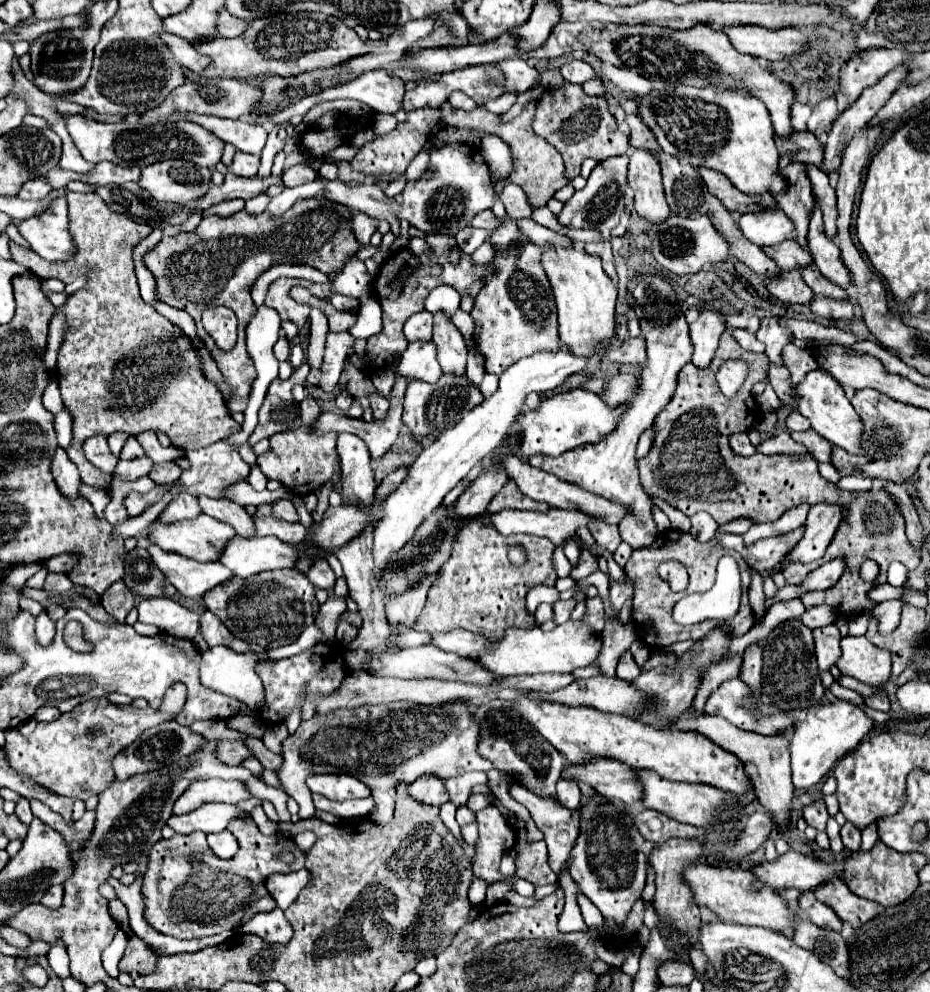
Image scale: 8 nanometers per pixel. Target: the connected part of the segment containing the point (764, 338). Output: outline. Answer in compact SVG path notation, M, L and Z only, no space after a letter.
M763 318L761 320L761 328L757 330L757 340L761 340L767 350L767 358L775 364L781 364L781 350L785 344L791 342L791 332L779 324L777 318Z

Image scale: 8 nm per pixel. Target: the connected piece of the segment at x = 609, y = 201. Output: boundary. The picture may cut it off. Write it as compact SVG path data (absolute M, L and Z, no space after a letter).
M615 156L599 162L595 170L591 172L591 178L587 178L587 186L583 190L577 190L569 202L565 202L563 210L557 214L559 224L567 228L597 228L603 236L609 236L609 232L619 224L619 216L625 208L625 188L627 188L627 156Z

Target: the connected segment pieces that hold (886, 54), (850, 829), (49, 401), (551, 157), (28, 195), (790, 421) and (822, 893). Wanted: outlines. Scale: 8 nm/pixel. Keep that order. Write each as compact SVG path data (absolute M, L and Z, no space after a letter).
M869 48L859 52L841 66L841 92L849 98L849 102L855 102L865 88L873 86L879 78L883 78L883 74L905 62L907 54L907 50L897 48Z
M847 822L847 824L841 828L841 838L843 838L843 846L845 846L849 852L859 852L861 832L855 830L855 826L851 826L851 822Z
M51 380L51 384L47 386L47 390L43 394L43 406L49 412L53 412L53 414L57 414L57 412L63 410L63 400L61 400L61 392L59 392L57 380Z
M530 101L517 118L513 118L511 122L505 122L505 124L501 122L501 118L499 118L497 114L491 114L491 112L479 110L479 108L475 108L475 110L471 110L471 112L463 112L463 110L455 110L449 102L445 102L445 104L441 106L441 110L443 110L443 122L445 122L445 124L449 124L449 126L461 126L461 128L479 128L479 130L483 130L483 132L487 132L487 134L499 136L499 138L511 148L513 172L511 172L507 178L501 178L501 180L497 180L497 182L493 184L493 188L495 188L497 194L501 194L501 190L503 190L505 184L513 182L513 184L517 184L517 186L523 188L523 192L525 192L525 196L527 196L527 202L529 202L533 208L539 208L539 206L547 206L547 200L549 200L561 186L565 186L565 184L569 182L569 180L565 180L565 176L563 176L565 166L563 166L561 154L559 154L551 144L547 144L547 142L541 140L537 134L533 134L533 126L531 126L531 124L533 124L533 116L535 116L534 101Z
M35 178L31 182L23 184L23 190L19 190L19 198L23 200L41 200L51 192L51 184L45 178Z
M793 410L789 416L787 416L787 428L789 430L797 430L797 432L803 432L803 430L809 430L811 424L807 422L807 418L803 418L797 410Z
M827 882L827 886L819 886L815 896L821 898L823 904L831 906L835 914L843 922L849 922L853 928L863 926L865 922L873 920L879 914L877 902L855 896L845 882Z

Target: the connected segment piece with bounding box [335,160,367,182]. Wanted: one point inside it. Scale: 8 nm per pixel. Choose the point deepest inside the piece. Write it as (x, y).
(345, 172)

